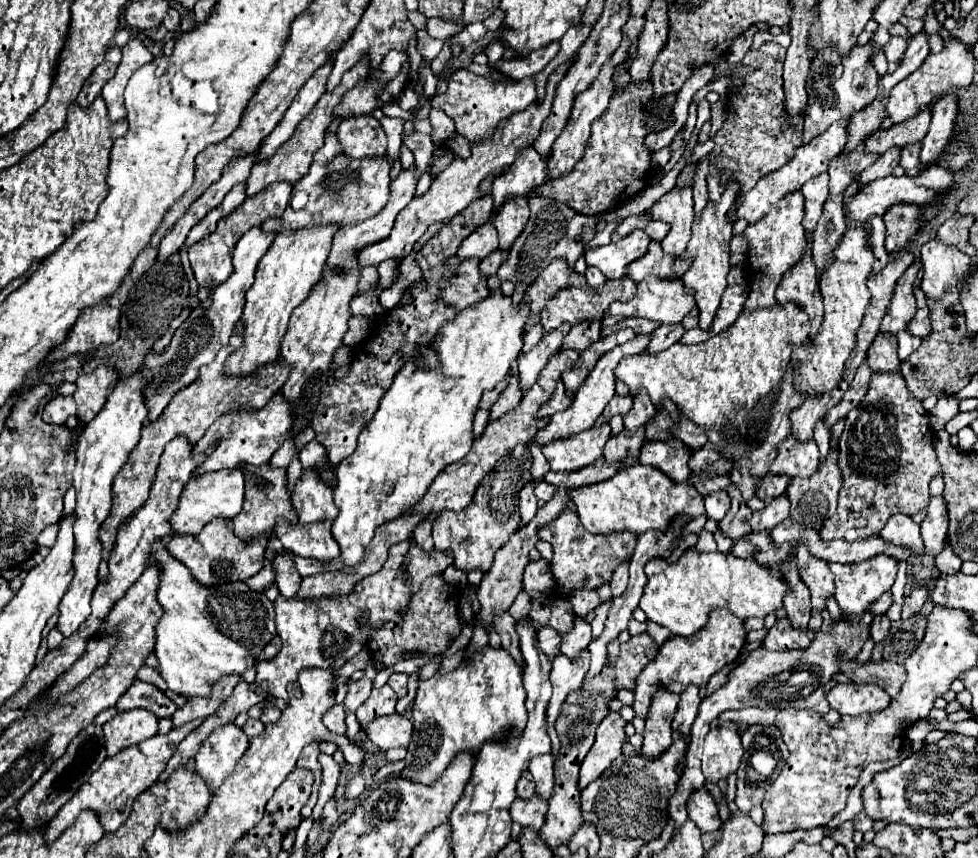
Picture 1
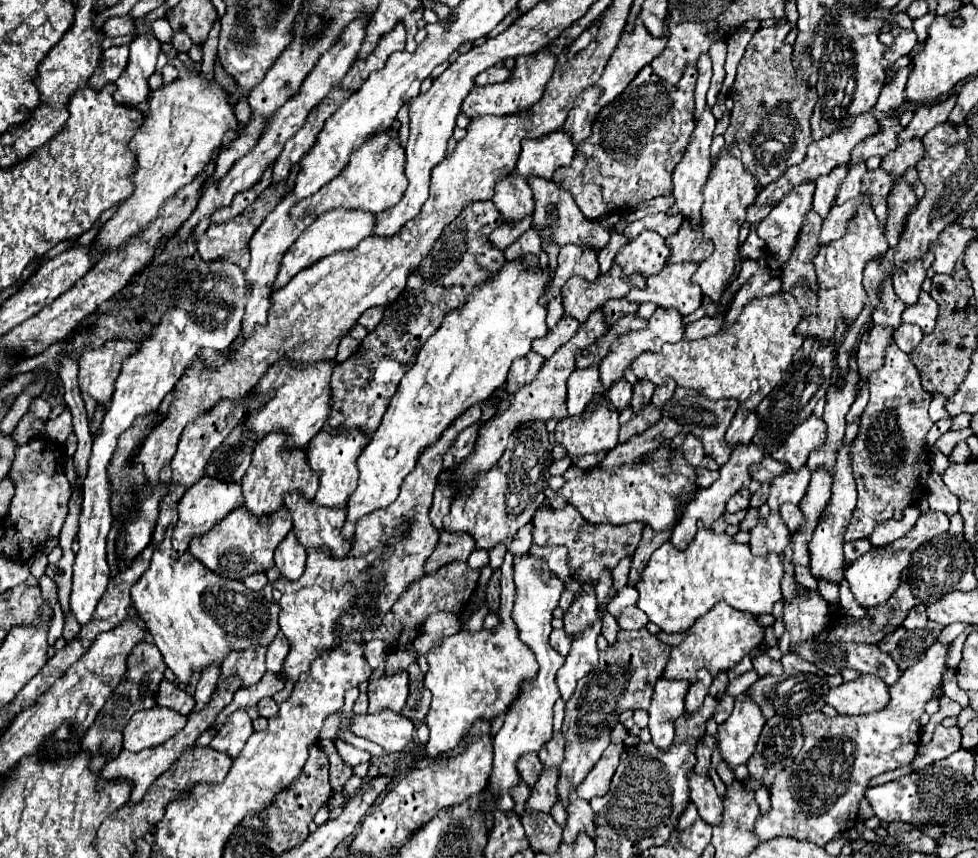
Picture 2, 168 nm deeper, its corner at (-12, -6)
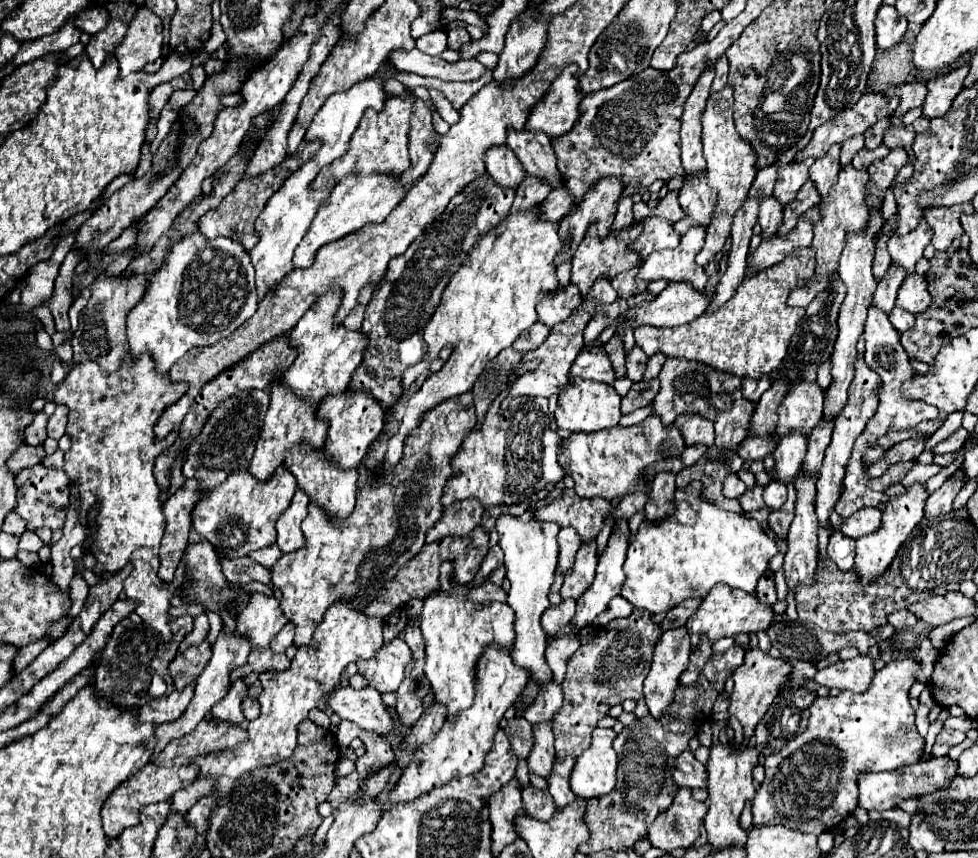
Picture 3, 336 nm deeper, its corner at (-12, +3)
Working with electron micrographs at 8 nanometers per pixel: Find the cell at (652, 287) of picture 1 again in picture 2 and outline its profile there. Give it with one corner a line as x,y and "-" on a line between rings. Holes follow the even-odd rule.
693,262
665,266
659,274
647,278
645,290
631,290
625,300
635,304
653,302
659,308
675,308
681,316
689,316
703,302
701,288
691,282
695,270
697,264

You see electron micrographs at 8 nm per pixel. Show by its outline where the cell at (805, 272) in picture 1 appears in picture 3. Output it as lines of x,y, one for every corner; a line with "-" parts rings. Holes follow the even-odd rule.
807,181
801,189
799,189
799,193
795,195
795,199
783,209
783,221
781,221
781,225
779,225
779,229
777,229
777,233
779,235
783,235
783,233
789,233
793,227
795,227
795,221
807,211
807,209
811,209
811,207
815,207
817,203
819,203
819,191
817,191
817,187
813,185
813,181

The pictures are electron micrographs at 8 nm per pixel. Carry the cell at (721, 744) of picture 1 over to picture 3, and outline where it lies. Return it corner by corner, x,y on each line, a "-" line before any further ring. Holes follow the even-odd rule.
757,647
755,649
747,649
745,663
733,675
735,687
733,687
731,705
729,705
729,713
739,719
739,723
743,725
745,737
753,735
755,725
765,715
765,711
773,703
773,699
779,695
779,689
781,689
783,683
787,683
791,671
793,671
793,665
787,659
781,659
781,657
775,659
775,657
771,657
769,653
763,653

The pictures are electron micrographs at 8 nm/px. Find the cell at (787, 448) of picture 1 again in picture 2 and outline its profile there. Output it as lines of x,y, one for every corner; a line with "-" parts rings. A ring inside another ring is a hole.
811,416
807,418
807,422
799,424
791,432
787,442
773,454
773,458
791,466
793,470
799,470
805,466
811,450
823,444
825,444
825,422

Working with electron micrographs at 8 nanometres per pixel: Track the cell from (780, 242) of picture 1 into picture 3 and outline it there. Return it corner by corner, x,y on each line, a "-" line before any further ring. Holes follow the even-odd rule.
815,159
805,161
791,161
779,167
777,171
777,183
773,189
773,195
781,201
781,205
787,205
787,201
795,199
795,193
799,191
799,185
809,179
809,167

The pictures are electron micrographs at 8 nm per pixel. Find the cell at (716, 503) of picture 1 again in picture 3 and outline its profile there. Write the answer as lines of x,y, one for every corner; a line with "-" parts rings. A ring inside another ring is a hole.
731,473
731,477
727,477
725,481
723,481
723,489
721,489
721,493
723,493
723,497
727,497
727,499
737,499
739,495
743,495
745,493
745,483
735,475
735,473

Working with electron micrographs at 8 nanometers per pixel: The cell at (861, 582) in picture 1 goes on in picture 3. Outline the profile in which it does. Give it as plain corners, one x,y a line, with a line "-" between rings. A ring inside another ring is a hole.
913,483
911,487
907,487
905,493
891,497
885,503
883,509
883,519
881,519
881,527
869,535
863,535
857,539
857,555
855,555
855,569
861,577
861,581
865,585
873,583
887,567
889,563
895,559
899,547
903,545
903,541
907,541
907,537
911,535
913,527
923,519
925,515
925,503
927,503
927,487
925,483

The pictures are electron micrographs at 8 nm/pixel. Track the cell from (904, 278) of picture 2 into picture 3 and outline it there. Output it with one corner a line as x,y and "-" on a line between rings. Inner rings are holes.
919,221
919,225
909,231
907,235
891,235
887,249
893,259
893,263
901,265
907,273
915,271
915,263
923,257
923,249
929,245
933,235
933,229
927,225
927,221

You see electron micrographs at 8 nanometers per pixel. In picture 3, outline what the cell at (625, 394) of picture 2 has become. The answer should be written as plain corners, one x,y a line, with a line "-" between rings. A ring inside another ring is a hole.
619,335
611,337
611,341
605,345
605,351
613,363
613,369
617,371
617,379
625,377
625,349
623,349
623,339

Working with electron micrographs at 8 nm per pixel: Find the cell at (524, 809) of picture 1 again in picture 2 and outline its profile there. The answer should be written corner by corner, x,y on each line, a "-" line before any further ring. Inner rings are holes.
543,770
539,782
535,784
535,790
531,792
531,796
525,802
525,810
551,814
551,808
555,802
557,802
557,772

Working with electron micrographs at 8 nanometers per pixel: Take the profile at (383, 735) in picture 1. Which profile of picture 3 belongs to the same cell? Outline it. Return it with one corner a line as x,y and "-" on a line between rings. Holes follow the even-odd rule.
337,685
329,693
329,707
341,719
347,719
367,731
387,735
395,729
395,717
381,703
381,693
373,687
353,689
351,685

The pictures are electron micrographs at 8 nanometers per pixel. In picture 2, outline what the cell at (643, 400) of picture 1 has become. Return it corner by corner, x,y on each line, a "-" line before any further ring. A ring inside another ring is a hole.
637,382
633,386
633,400
631,400
631,408
635,414
641,414
641,410
651,404
653,398
653,390
655,386
651,386
651,382

